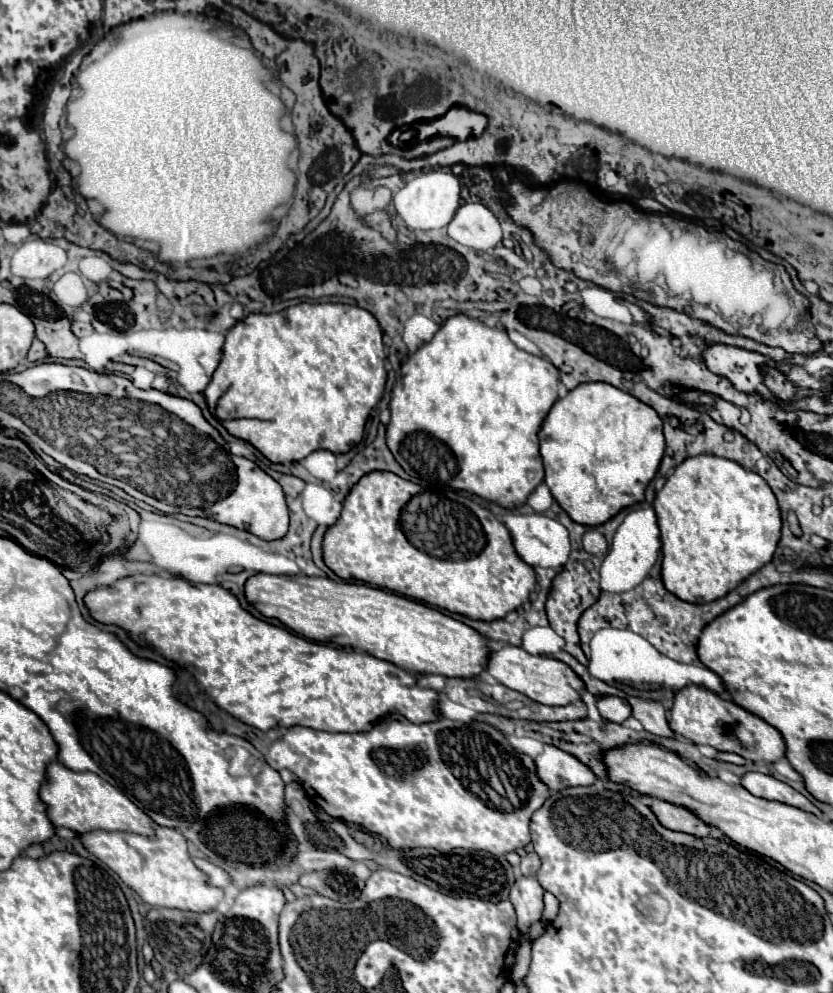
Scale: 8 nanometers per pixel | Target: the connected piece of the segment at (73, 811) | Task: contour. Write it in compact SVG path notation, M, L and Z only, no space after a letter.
M52 762L48 766L48 780L40 790L40 798L48 804L48 816L56 826L66 826L78 834L86 834L86 832L94 832L94 830L106 830L106 832L134 832L134 834L140 834L146 838L154 838L154 828L158 826L144 810L140 810L118 788L114 788L112 784L102 780L98 774L74 772L60 762Z

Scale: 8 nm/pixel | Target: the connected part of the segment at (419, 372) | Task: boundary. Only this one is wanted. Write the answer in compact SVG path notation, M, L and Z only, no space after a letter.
M452 316L450 320L446 320L440 330L436 332L436 336L420 346L412 356L408 356L406 362L402 362L402 370L400 370L400 378L394 384L392 390L392 400L390 400L390 414L392 420L386 428L386 442L390 452L394 454L396 462L404 468L406 474L410 474L412 478L424 480L428 484L444 484L450 486L454 490L464 490L470 494L476 494L488 502L494 502L502 508L518 508L522 504L526 504L528 496L534 492L534 488L538 484L544 482L544 468L542 468L542 456L540 456L540 440L538 440L538 432L540 426L544 422L544 418L548 416L550 408L554 406L554 402L558 400L558 384L560 384L560 372L558 368L540 356L532 356L520 348L514 346L514 342L508 338L508 334L500 328L490 328L480 320L468 318L468 316Z

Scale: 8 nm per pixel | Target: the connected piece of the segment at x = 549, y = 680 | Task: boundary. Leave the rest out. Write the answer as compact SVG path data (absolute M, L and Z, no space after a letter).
M506 644L500 650L492 650L488 654L486 672L490 676L494 676L500 684L504 684L516 692L522 692L524 696L528 696L540 704L548 704L548 706L566 706L570 702L580 700L580 694L584 692L582 680L578 676L574 676L574 672L566 664L562 664L554 658L546 658L546 656L532 656L524 648L512 646L512 644Z

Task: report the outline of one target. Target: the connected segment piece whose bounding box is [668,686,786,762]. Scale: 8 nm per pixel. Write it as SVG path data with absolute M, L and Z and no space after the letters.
M698 686L682 688L682 692L676 694L668 724L672 732L692 740L694 744L712 746L720 752L734 752L752 762L778 762L786 752L784 738L774 726L740 708L732 700L722 700L714 692L706 692Z

